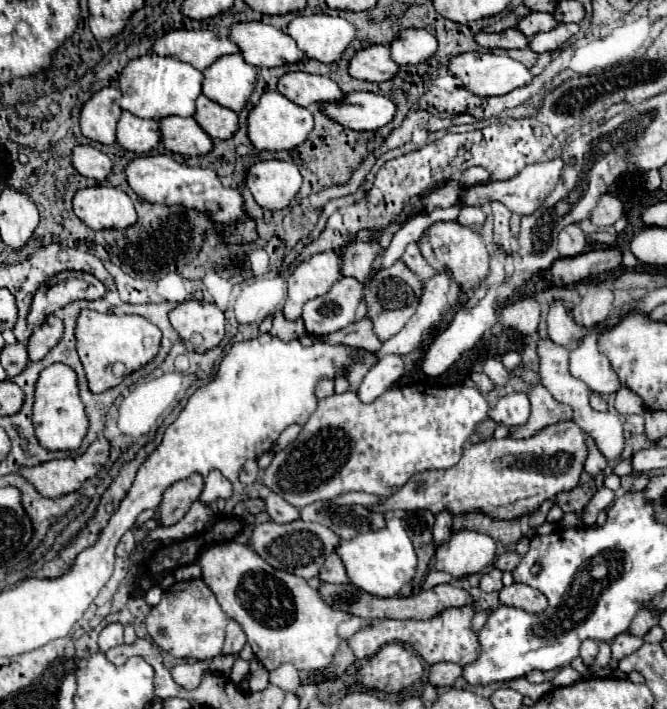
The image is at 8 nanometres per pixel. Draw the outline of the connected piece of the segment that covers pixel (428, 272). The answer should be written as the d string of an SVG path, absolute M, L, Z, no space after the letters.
M410 243L410 245L406 247L402 261L404 261L422 281L428 281L428 277L434 277L434 275L436 275L436 271L424 261L418 243Z

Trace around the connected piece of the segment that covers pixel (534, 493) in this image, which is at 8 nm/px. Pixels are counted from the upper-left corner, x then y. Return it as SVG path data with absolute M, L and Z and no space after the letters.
M562 421L542 429L530 439L490 439L464 449L460 461L450 469L424 471L412 477L374 511L414 511L428 509L434 515L450 511L450 515L484 513L488 517L514 521L532 515L548 499L562 491L570 491L580 483L588 447L584 433L574 421Z

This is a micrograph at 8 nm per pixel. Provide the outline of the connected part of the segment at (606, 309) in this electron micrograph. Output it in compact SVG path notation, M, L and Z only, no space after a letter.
M588 285L582 295L582 301L572 309L574 321L584 327L594 327L602 323L614 309L612 299L614 299L612 289L600 289L596 285Z

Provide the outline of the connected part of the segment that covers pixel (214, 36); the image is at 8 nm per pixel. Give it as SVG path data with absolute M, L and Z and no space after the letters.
M170 31L154 43L154 51L160 57L174 57L204 71L216 59L238 53L238 45L230 41L226 31Z

